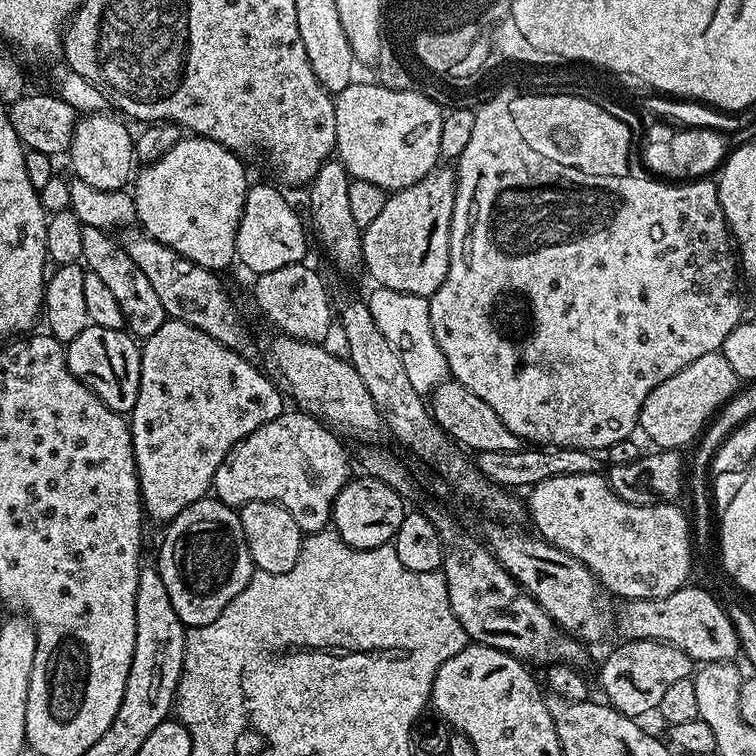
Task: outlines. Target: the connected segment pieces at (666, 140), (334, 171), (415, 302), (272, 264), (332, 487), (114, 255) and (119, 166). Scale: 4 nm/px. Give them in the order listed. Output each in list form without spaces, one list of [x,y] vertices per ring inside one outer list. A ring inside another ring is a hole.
[[[671,122],[652,123],[656,124],[650,125],[644,136],[644,164],[653,177],[668,182],[691,182],[708,178],[729,156],[730,145],[724,137],[727,135],[719,128],[690,128]]]
[[[329,158],[306,188],[309,216],[307,219],[310,221],[311,231],[314,236],[314,231],[316,231],[321,246],[328,251],[329,258],[336,263],[336,268],[340,272],[352,272],[356,267],[359,269],[364,258],[362,229],[358,226],[358,222],[354,222],[350,211],[349,179],[348,171],[344,169],[339,159]],[[310,219],[312,219],[312,224]]]
[[[373,287],[373,292],[366,296],[370,314],[374,314],[374,322],[378,322],[378,330],[386,342],[402,358],[402,370],[406,370],[406,378],[410,378],[410,386],[421,394],[431,394],[442,381],[449,379],[448,363],[438,346],[430,326],[430,310],[428,300],[414,294],[396,293],[394,290]]]
[[[253,183],[246,194],[242,218],[238,222],[236,260],[244,263],[252,274],[282,270],[282,266],[301,263],[308,252],[309,236],[302,216],[301,220],[291,202],[274,185]]]
[[[285,410],[278,418],[251,432],[238,447],[226,454],[212,479],[215,499],[233,506],[245,504],[248,500],[269,500],[290,510],[301,532],[321,531],[329,523],[332,504],[350,479],[348,456],[340,440],[337,433],[307,412]],[[252,464],[258,471],[268,472],[264,476],[268,488],[264,488],[260,480],[251,484],[240,477],[240,471],[250,471]]]
[[[83,227],[82,256],[87,271],[98,274],[98,278],[102,278],[104,285],[114,294],[118,306],[122,309],[124,328],[133,337],[147,338],[154,334],[154,330],[158,330],[158,326],[164,324],[166,317],[162,310],[162,301],[158,299],[154,286],[150,286],[150,278],[142,274],[138,262],[134,262],[134,258],[126,254],[115,235],[112,236],[102,228]]]
[[[109,114],[85,115],[77,119],[72,135],[72,168],[75,179],[81,180],[97,190],[118,191],[134,176],[134,136],[128,133],[123,119],[115,120]]]

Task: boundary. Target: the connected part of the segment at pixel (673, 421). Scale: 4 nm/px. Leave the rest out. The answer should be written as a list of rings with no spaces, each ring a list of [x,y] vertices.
[[[723,351],[702,354],[702,358],[694,358],[690,366],[678,370],[674,378],[666,378],[666,382],[646,398],[640,411],[639,431],[644,431],[657,444],[657,449],[687,449],[704,431],[708,421],[736,395],[741,384]]]

